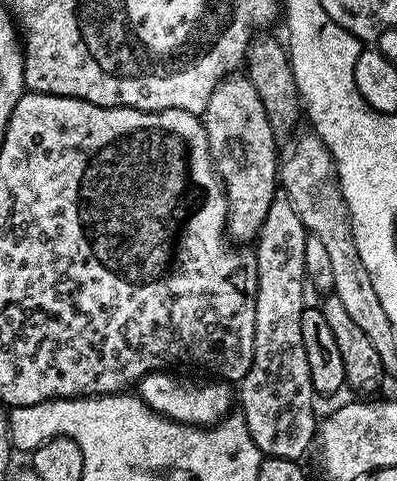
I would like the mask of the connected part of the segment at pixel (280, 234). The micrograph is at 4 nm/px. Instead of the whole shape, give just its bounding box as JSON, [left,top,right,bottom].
[240,195,316,462]

